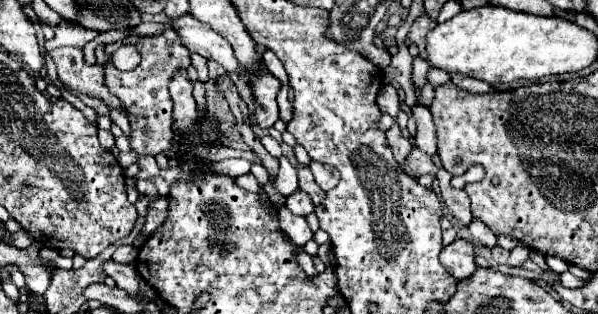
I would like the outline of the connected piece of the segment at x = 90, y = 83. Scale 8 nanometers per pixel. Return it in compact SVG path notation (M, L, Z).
M56 48L54 62L56 62L60 80L64 80L68 86L102 98L106 102L106 106L110 106L110 108L122 108L118 98L114 94L106 92L104 68L98 64L94 64L94 66L84 64L82 48Z

